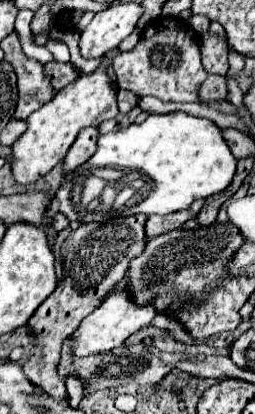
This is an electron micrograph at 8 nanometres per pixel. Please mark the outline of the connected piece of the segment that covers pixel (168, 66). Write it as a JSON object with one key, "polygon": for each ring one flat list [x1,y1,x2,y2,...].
{"polygon":[[177,18,153,20,137,46,119,54,113,60,117,86,131,90,137,96,155,96,163,102,199,102,199,86,205,80,205,68,199,56,199,40,191,34,191,28]]}

